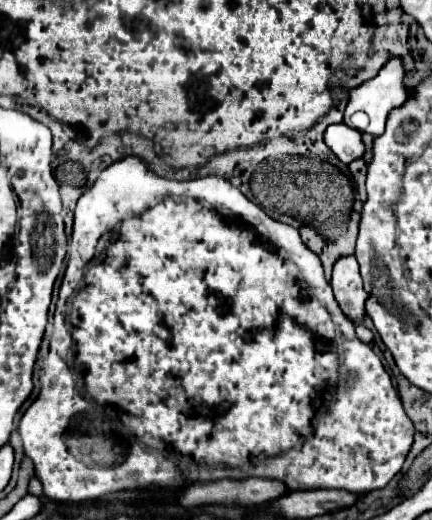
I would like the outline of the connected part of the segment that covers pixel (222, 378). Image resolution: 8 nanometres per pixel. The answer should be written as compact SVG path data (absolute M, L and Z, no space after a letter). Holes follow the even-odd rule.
M137 156L121 158L109 164L105 170L101 170L95 184L89 186L77 200L69 248L71 250L67 270L64 272L54 313L54 329L49 352L40 367L41 390L19 422L19 434L23 438L25 454L35 464L35 476L39 478L43 486L43 496L47 500L85 502L123 490L137 490L147 486L167 488L179 484L181 480L215 482L221 478L271 478L279 480L289 490L323 488L323 490L347 490L353 494L365 494L387 486L387 482L401 470L407 452L413 444L415 426L411 418L405 414L401 398L395 392L391 378L385 372L379 356L371 350L369 344L357 340L355 324L341 312L333 296L331 284L325 280L321 260L301 242L299 232L293 226L267 216L263 208L251 202L227 178L209 174L205 178L177 182L157 176ZM117 224L121 224L121 228L115 232L117 240L111 240L111 244L107 244L101 254L95 254L99 238L103 234L109 234ZM93 432L99 432L101 438L99 442L103 446L101 450L107 450L107 456L113 458L93 458L93 440L87 440L89 436L93 436ZM73 434L77 436L77 440L73 440L73 446L77 448L75 456L71 452L69 442ZM179 464L185 464L187 470L179 468Z

